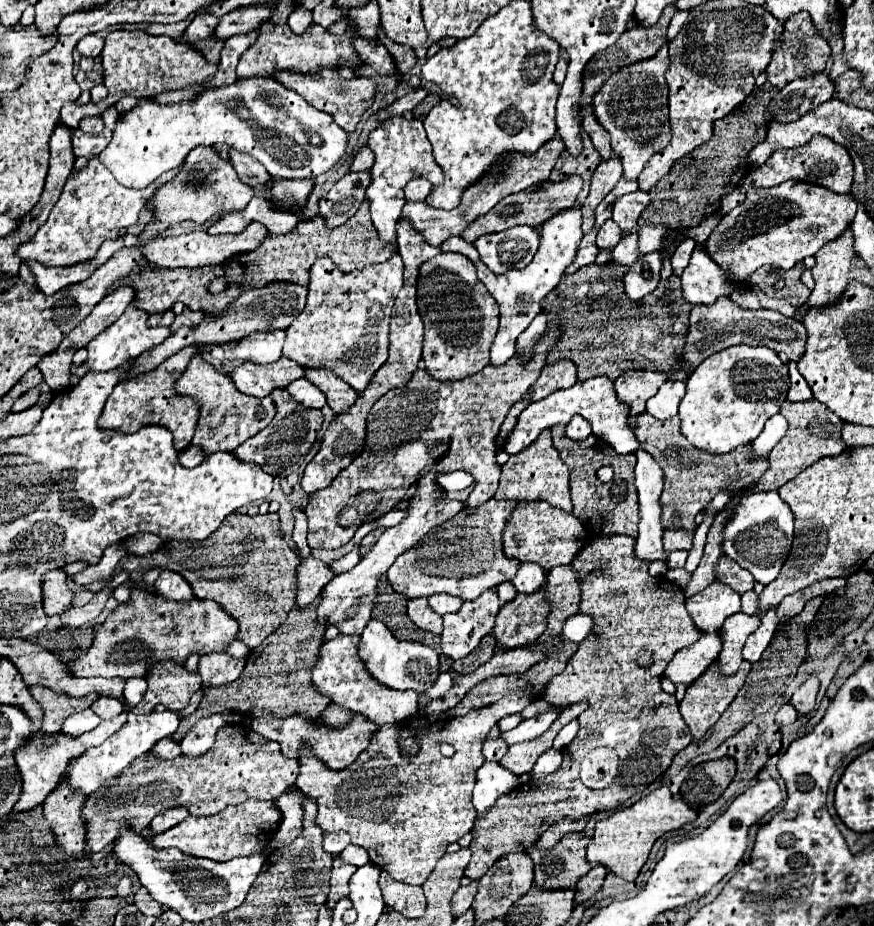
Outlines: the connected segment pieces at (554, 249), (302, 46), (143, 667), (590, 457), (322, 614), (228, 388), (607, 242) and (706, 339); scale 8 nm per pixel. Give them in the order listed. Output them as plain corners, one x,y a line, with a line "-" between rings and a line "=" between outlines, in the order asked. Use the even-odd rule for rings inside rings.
569,208
555,214
549,222
543,224
541,230
541,246
537,250
531,264
523,270
511,270
509,274
493,274
483,262
477,262
477,276
487,286
491,296
499,304
499,332
491,344
491,364
505,364
515,354
515,342
519,334
533,322
533,318
541,312
541,298
545,298
561,280
563,270
575,260
579,242
581,242
581,212
579,208
=
287,24
271,26
273,32
259,30
257,42
241,54
237,76
239,78
267,78
273,76
275,70
293,70
293,72
305,72
305,74
317,74
321,68
341,64
341,62
353,62
355,68
361,68
361,62
357,58
357,52
353,52
353,46
349,46
349,32
341,36
329,34
323,26
311,24
305,34
297,36
289,30
=
141,588
131,590
131,600
119,604
95,632
91,648
67,664
67,670
81,676
105,676
105,678
131,678
147,674
153,662
175,660
185,662
189,654
211,654
225,652
227,644
235,640
239,626
217,602
213,600
191,600
175,602
157,594
149,594
=
555,426
551,430
551,436
553,436
553,446
557,448
563,464
569,468
573,516
577,516
583,522
587,534
591,538
615,536
615,534
625,534
635,538
639,524
639,498
633,482
633,466
635,466
633,454
621,456
609,444
599,442
595,436
587,438
585,442
573,442
565,438
565,426
-
601,466
611,466
615,470
615,478
607,484
603,484
595,476
=
427,472
419,478
417,490
409,500
409,514
403,522
399,522
393,528
385,528
383,536
379,538
379,542
371,548
369,554
365,554
361,558
361,562
351,568
345,574
335,576
321,592
321,604
319,604
319,622
325,622
327,626
337,624
339,630
343,634
361,634
367,626
367,622
371,620
371,610
373,610
373,600
377,596
377,582
379,576
383,576
391,564
397,560
397,556
401,556
403,552
407,552
409,548
413,548
431,528
437,526
437,504
441,502
441,498
445,496
445,490
439,486
437,482
437,472
=
203,356
191,358
183,378
177,380
177,392
189,394
201,406
201,416
199,416
197,430
195,430
191,444
201,446
205,454
233,452
241,442
249,440
251,436
255,436
263,428
267,428
275,416
275,404
269,396
267,398
255,398
255,396
241,394
235,388
231,376
219,374
209,362
205,362
=
607,220
607,222
601,226
599,236
597,236
597,246
599,246
599,250
613,250
613,248
619,244
621,236
623,236
621,228
619,228
613,220
=
719,298
713,306
693,306
691,310
691,326
687,334
687,346
683,354
683,366
695,368
713,352
729,348
733,344
749,344
749,346
767,346
775,352
785,352
789,360
797,360
803,354
807,330
801,320
787,318
773,310
741,310
733,306
727,298

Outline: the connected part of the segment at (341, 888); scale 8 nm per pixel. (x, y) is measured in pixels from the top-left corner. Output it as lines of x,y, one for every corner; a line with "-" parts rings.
339,856
333,860
333,868
331,868
331,892
327,898
327,906
333,908
343,896
349,894
349,878
353,876
357,868
351,864
345,864

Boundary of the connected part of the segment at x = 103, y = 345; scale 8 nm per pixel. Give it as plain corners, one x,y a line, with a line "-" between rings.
129,304
125,312
115,321
107,330
103,330
99,336
93,338
93,342
87,346
89,350
89,358
85,364
89,364
89,370
93,372
103,372
103,370
113,370
119,364
137,358
139,354
151,350
151,346
159,346
167,336
171,336
171,330
167,330
167,326
159,326
159,328
149,328
147,326
149,314
144,310
140,310

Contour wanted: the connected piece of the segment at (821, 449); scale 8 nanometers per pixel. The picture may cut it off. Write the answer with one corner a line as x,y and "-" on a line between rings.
813,398
813,400
805,400
805,402
783,402
781,414
789,422
787,434
771,450
769,470
761,476
761,482
757,486
753,486
751,490
779,490
785,482
795,478
805,468
813,466
819,458
837,456
847,448
847,444
841,438
841,428
843,428
841,418
837,414
829,412
827,406
821,404
819,400

